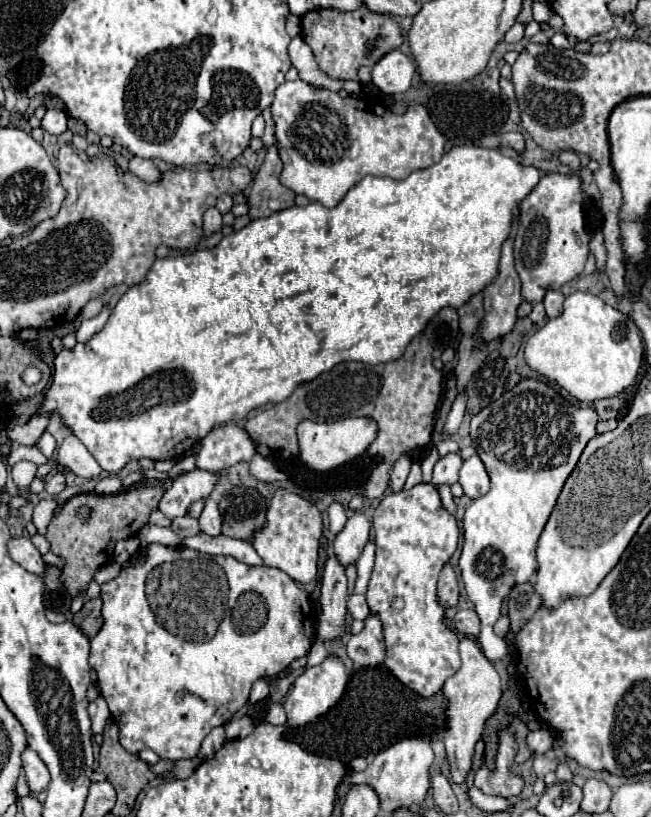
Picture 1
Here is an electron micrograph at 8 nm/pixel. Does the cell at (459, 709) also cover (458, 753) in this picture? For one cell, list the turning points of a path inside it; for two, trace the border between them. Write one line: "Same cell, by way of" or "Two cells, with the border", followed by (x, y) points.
Same cell, by way of (458, 731)

